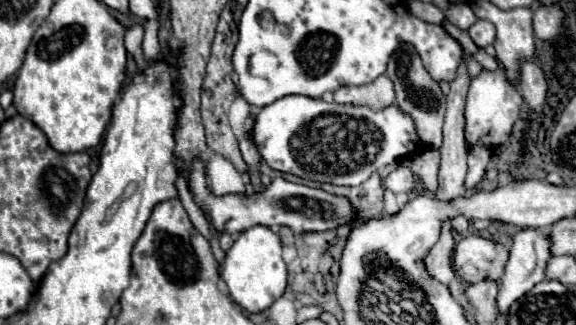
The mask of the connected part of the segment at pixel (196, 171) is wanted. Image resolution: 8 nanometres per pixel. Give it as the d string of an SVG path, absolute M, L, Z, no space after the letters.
M197 158L193 166L189 166L189 192L193 194L195 204L203 210L209 224L215 232L221 234L239 234L255 224L263 226L289 226L293 232L319 232L337 228L353 218L353 210L347 198L327 194L317 188L309 188L303 184L293 184L283 178L275 178L261 194L223 194L215 196L207 184L207 160Z

